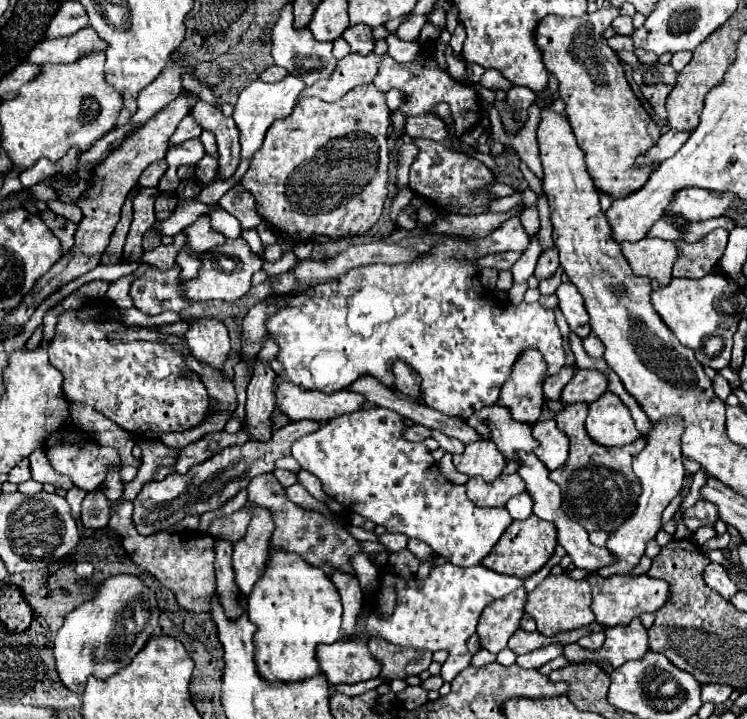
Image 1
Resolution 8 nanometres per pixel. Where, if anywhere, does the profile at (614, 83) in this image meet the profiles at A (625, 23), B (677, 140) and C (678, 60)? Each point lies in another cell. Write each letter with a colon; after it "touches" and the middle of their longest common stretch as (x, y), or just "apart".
A: touches (614, 18)
B: touches (645, 153)
C: apart

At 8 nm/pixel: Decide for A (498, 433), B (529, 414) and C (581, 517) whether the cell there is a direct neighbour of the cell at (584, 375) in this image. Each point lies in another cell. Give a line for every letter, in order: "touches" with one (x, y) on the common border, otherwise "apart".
A: apart
B: apart
C: touches (577, 401)

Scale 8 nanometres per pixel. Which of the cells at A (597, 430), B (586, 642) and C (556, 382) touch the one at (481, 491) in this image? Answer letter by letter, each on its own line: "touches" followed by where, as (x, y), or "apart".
A: apart
B: apart
C: apart

